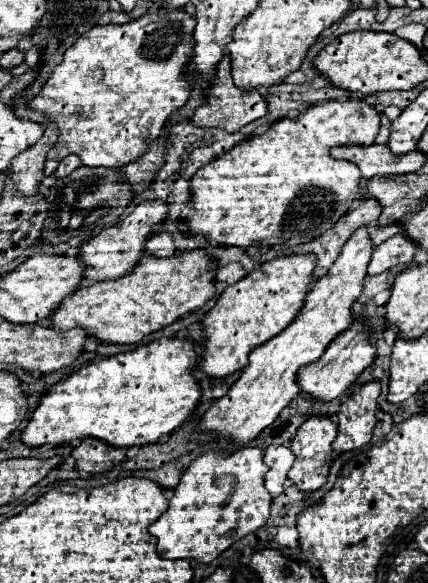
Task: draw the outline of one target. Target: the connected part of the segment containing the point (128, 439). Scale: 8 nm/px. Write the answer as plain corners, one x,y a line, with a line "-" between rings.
159,338
149,344
143,344
135,350
121,352
99,362
87,364
75,370
69,378
59,380
53,384
45,396
41,398
39,406
29,418
29,424
19,434
23,444
27,446
63,446
73,440
83,438
97,438
105,444
113,444
115,448
131,448
143,444
155,444
163,434
171,434
183,422
187,422
199,404
201,388
193,378
193,368
199,356
193,348
193,342
181,338

